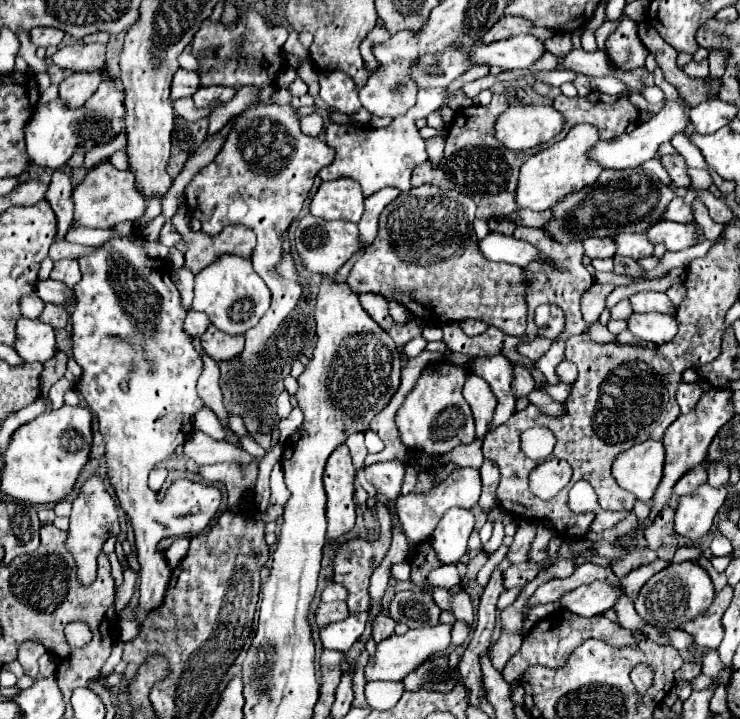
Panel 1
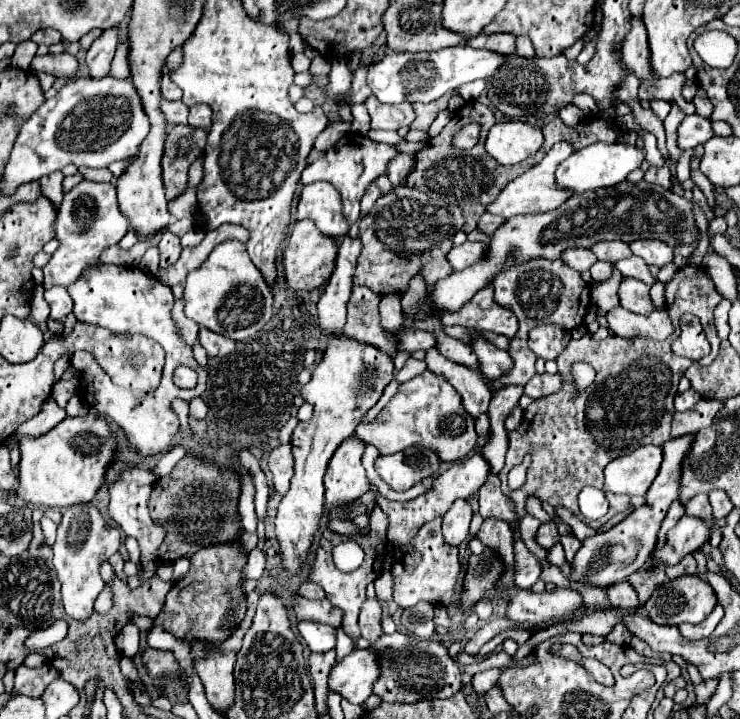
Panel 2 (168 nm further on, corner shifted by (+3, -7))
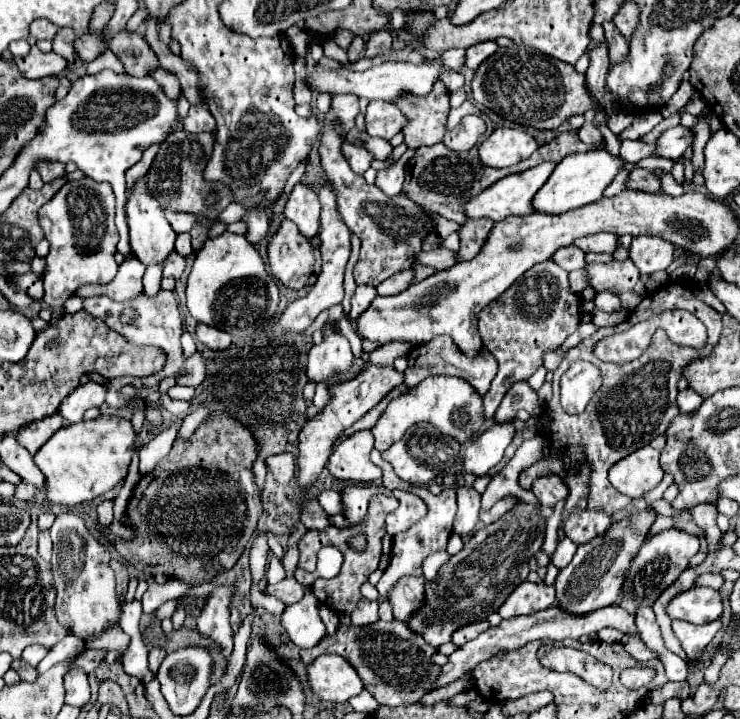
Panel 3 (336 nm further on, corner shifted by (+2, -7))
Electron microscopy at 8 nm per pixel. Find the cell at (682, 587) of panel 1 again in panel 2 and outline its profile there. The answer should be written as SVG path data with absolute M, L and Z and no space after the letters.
M683 575L671 581L665 581L663 587L657 587L651 599L645 603L643 613L653 619L653 623L661 625L681 625L681 623L701 623L717 605L717 597L713 595L713 587L699 575Z

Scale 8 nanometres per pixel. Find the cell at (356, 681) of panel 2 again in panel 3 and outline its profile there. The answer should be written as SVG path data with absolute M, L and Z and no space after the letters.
M320 655L314 663L306 665L306 673L310 691L324 701L346 703L364 689L356 669L340 655Z

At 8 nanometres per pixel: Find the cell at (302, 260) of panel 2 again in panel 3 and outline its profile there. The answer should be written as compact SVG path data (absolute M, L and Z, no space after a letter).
M282 219L278 231L268 243L268 265L282 285L302 289L304 275L318 275L322 259L310 239L300 235L292 221Z

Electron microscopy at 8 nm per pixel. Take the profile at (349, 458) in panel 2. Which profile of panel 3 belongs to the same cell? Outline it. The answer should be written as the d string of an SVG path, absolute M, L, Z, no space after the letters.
M358 431L346 439L342 439L328 461L328 471L338 479L350 481L376 481L382 477L382 469L378 469L370 461L370 451L374 449L372 431Z

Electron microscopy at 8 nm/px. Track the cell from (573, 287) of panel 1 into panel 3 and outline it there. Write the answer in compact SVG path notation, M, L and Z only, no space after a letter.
M548 259L518 277L504 295L478 313L480 337L498 361L498 373L484 395L486 419L494 419L502 397L516 381L528 379L542 365L546 351L556 351L576 331L580 323L578 307L580 297L568 291L568 271L562 271L562 267Z

